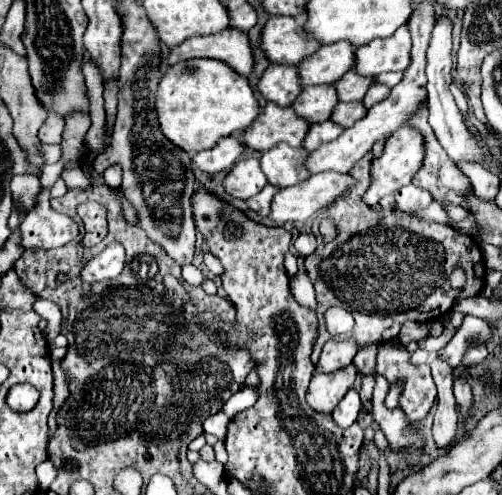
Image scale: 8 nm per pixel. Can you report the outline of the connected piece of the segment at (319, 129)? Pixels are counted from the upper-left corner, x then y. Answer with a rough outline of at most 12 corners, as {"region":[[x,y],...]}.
{"region":[[331,120],[311,124],[303,148],[307,152],[335,140],[343,126]]}

